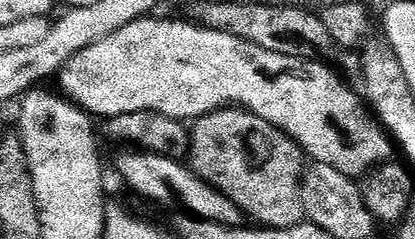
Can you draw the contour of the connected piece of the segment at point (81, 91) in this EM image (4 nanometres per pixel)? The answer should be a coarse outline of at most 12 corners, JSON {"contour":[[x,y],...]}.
{"contour":[[184,18],[131,21],[59,71],[105,121],[239,107],[364,176],[394,144],[324,62]]}

